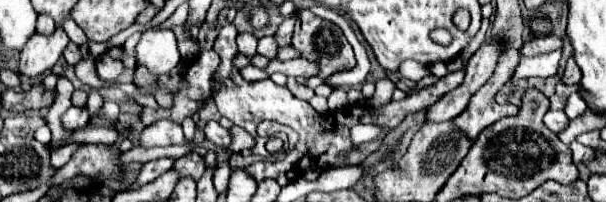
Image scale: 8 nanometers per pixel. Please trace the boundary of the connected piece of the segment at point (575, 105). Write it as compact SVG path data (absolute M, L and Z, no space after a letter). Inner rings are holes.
M571 94L569 100L567 100L567 106L565 106L567 118L571 120L571 114L585 114L585 110L587 110L587 104L581 98L581 94Z

